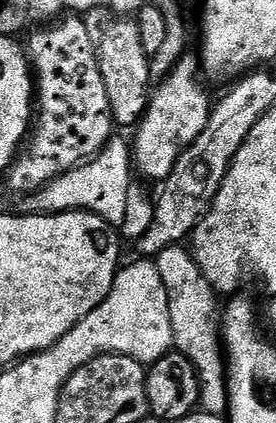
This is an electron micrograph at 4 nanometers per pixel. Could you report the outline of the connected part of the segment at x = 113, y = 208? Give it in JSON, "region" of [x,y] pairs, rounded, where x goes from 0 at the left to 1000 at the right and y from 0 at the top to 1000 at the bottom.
{"region":[[[402,322],[399,333],[308,388],[254,400],[199,428],[181,428],[152,447],[91,459],[91,501],[109,508],[178,508],[185,504],[330,504],[388,522],[395,532],[438,537],[471,494],[471,442],[478,437],[478,352],[467,336]]]}

